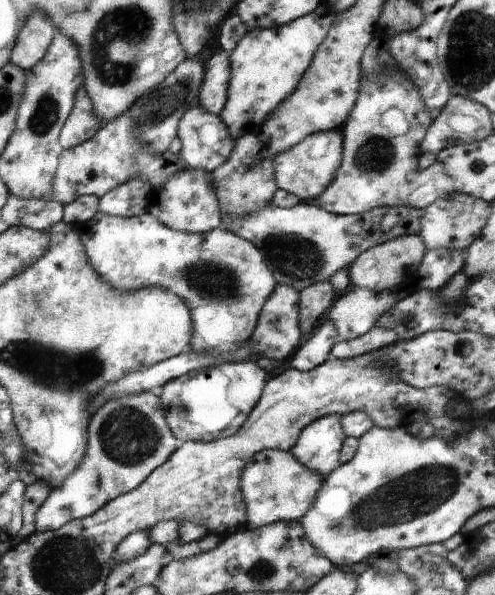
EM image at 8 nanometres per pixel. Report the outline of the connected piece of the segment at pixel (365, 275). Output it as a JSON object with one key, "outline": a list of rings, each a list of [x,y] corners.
{"outline":[[[405,235],[367,249],[350,266],[349,280],[355,287],[381,292],[393,290],[403,282],[414,279],[422,258],[426,256],[426,243],[421,235]]]}

